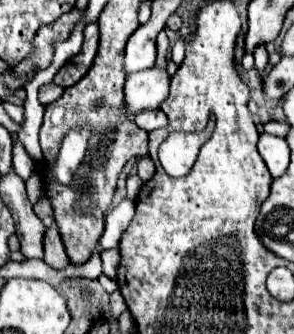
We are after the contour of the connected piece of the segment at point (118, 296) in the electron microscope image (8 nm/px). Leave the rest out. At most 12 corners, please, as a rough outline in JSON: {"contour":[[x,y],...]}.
{"contour":[[119,289],[110,295],[112,315],[118,318],[127,309]]}

